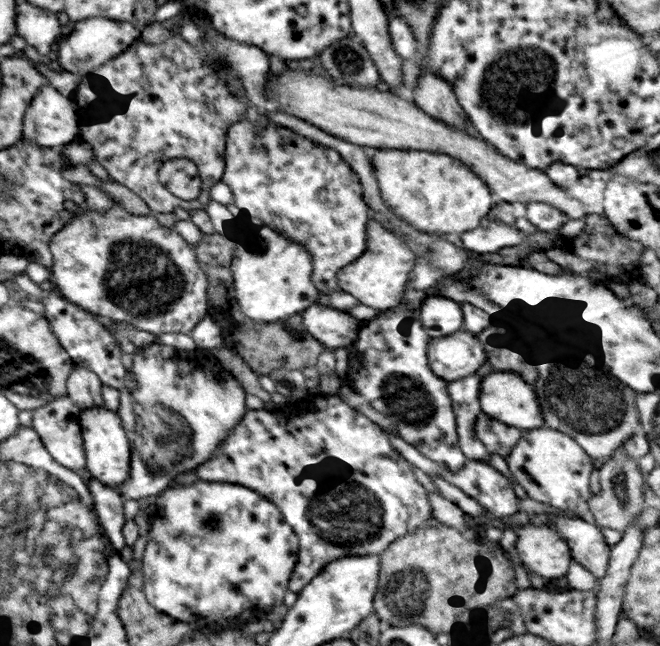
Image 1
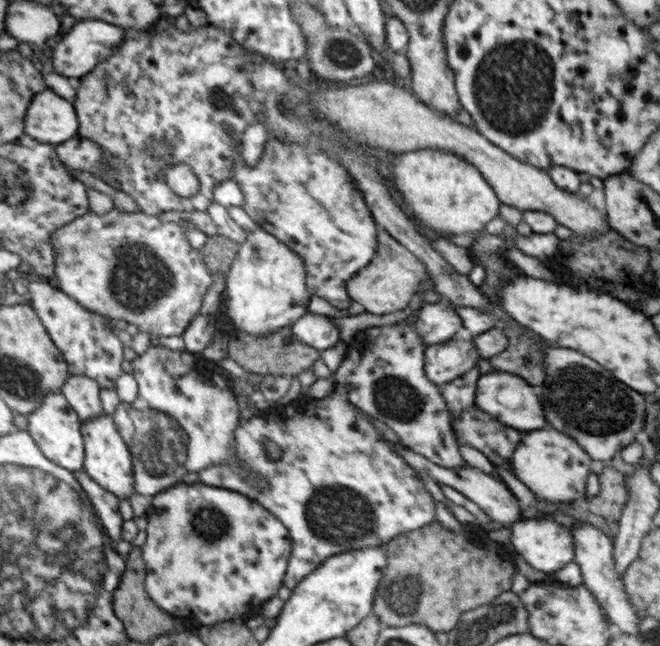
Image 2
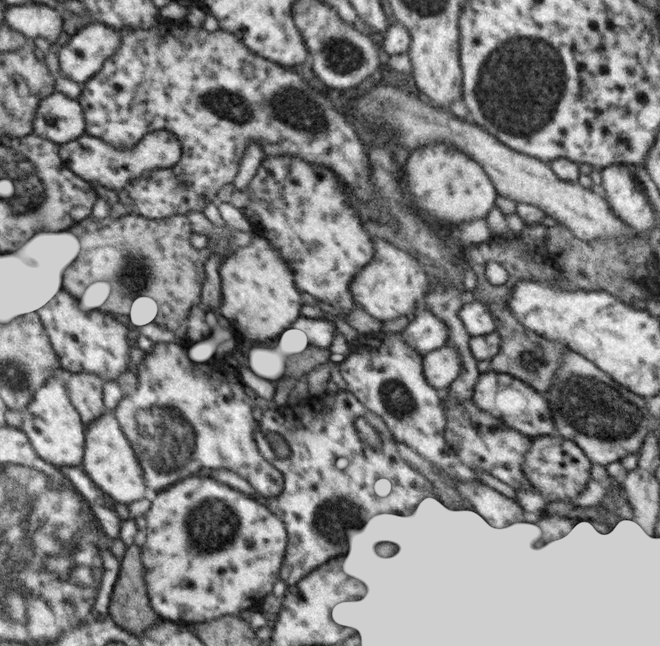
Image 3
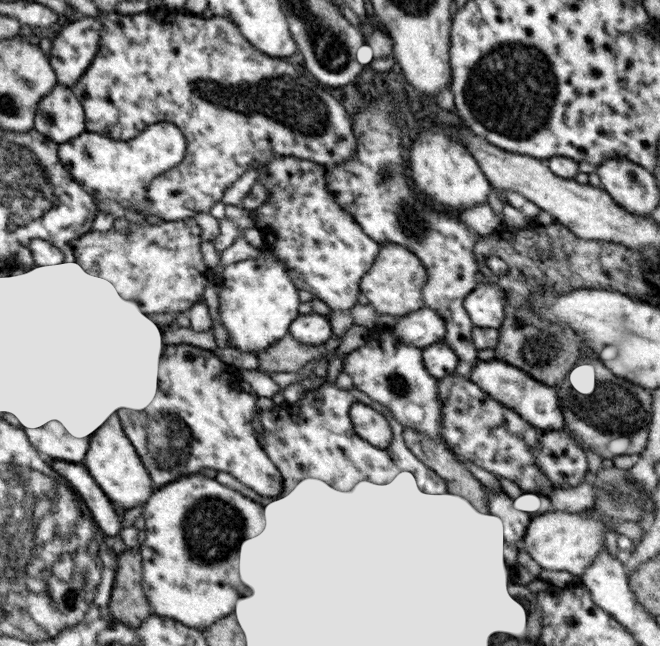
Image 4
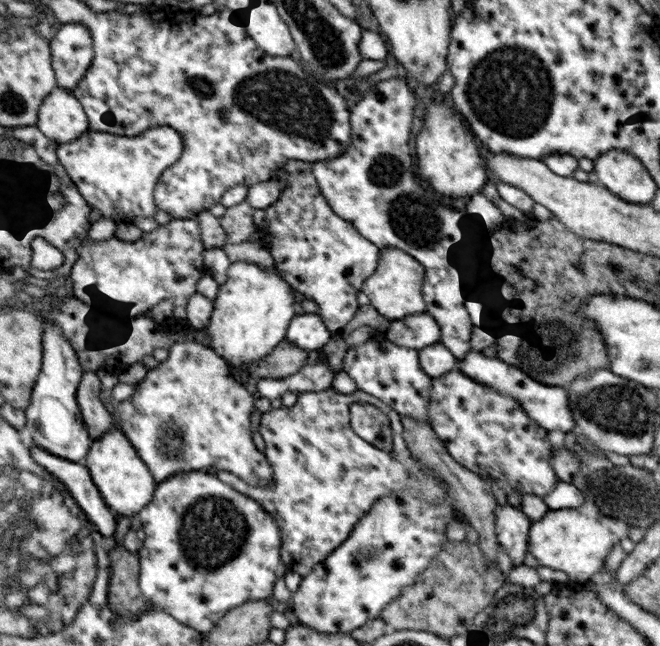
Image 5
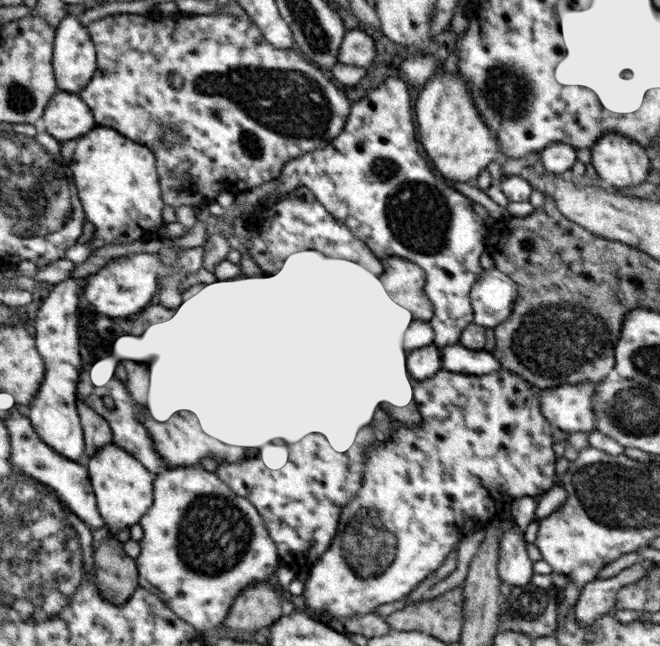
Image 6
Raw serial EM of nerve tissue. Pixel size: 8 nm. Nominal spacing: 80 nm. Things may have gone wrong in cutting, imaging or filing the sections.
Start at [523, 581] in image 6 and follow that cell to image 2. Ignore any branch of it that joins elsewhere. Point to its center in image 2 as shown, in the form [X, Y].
[490, 493]

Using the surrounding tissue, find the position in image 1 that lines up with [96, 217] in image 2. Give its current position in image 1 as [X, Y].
[100, 222]

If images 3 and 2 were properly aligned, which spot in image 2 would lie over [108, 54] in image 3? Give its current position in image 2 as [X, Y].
[101, 50]

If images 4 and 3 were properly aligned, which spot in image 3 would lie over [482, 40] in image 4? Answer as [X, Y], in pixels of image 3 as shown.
[492, 35]

